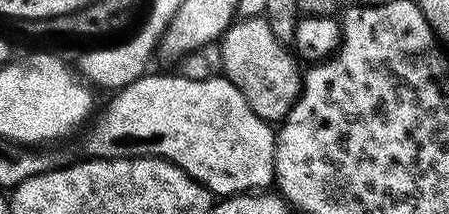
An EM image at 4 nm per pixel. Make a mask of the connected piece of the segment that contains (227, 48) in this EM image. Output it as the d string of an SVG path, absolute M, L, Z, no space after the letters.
M265 16L235 20L222 34L221 45L221 72L238 88L240 95L248 99L248 107L265 121L285 121L302 93L304 69L299 58L272 35L272 27L268 27Z

